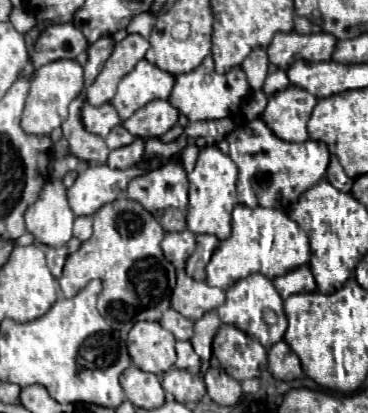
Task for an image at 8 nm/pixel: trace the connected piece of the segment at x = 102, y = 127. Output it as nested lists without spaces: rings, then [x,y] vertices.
[[[85,102],[85,106],[83,106],[83,124],[89,132],[99,134],[101,138],[105,138],[111,128],[121,124],[121,118],[119,118],[117,110],[113,108],[113,104],[103,104],[103,106],[97,108],[97,106],[91,106],[89,102]]]

